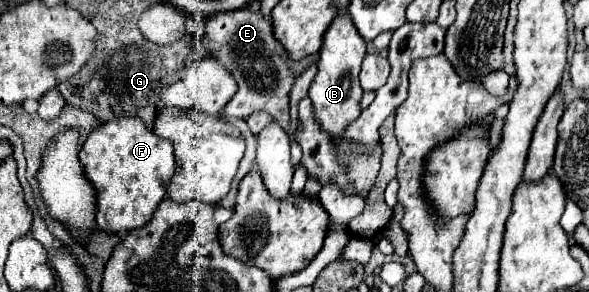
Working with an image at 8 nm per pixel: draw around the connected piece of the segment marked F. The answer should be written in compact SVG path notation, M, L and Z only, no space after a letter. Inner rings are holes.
M118 118L92 130L78 154L98 194L96 226L106 232L130 232L150 222L176 172L172 144L144 126L140 118Z

